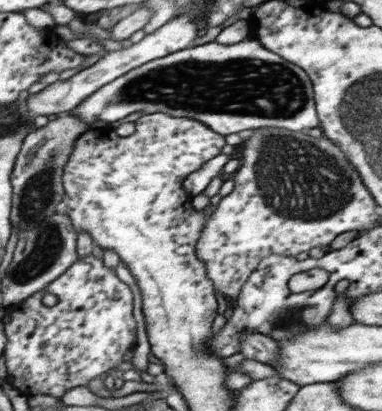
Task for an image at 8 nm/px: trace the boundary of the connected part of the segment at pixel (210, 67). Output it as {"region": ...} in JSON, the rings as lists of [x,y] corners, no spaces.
{"region":[[[247,36],[233,45],[208,42],[153,60],[105,85],[73,111],[89,124],[113,128],[121,121],[144,114],[169,113],[173,117],[187,117],[201,121],[221,135],[245,130],[277,127],[289,131],[309,131],[320,125],[316,109],[315,86],[301,66],[285,60],[266,49],[256,37]]]}

